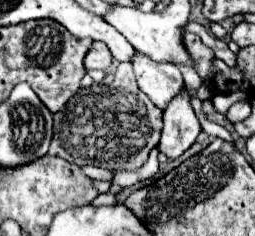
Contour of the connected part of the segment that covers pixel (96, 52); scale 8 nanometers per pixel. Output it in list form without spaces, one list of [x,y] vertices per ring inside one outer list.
[[[94,42],[92,44],[92,48],[90,48],[90,52],[86,54],[86,58],[84,58],[84,64],[86,64],[86,68],[88,70],[92,70],[92,68],[96,68],[96,70],[106,70],[110,64],[112,64],[112,52],[106,48],[106,44],[102,44],[102,42]]]

